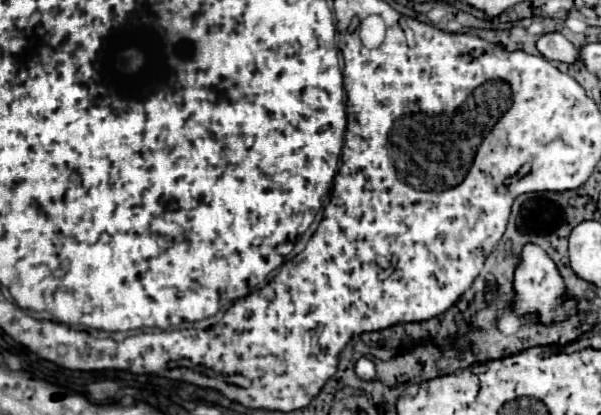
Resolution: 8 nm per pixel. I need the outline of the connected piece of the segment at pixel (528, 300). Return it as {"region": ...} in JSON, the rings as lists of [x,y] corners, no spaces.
{"region":[[[527,244],[521,254],[521,264],[515,270],[515,302],[513,302],[513,314],[525,322],[527,314],[539,314],[545,324],[555,324],[559,320],[557,310],[557,276],[551,258],[535,244]]]}

